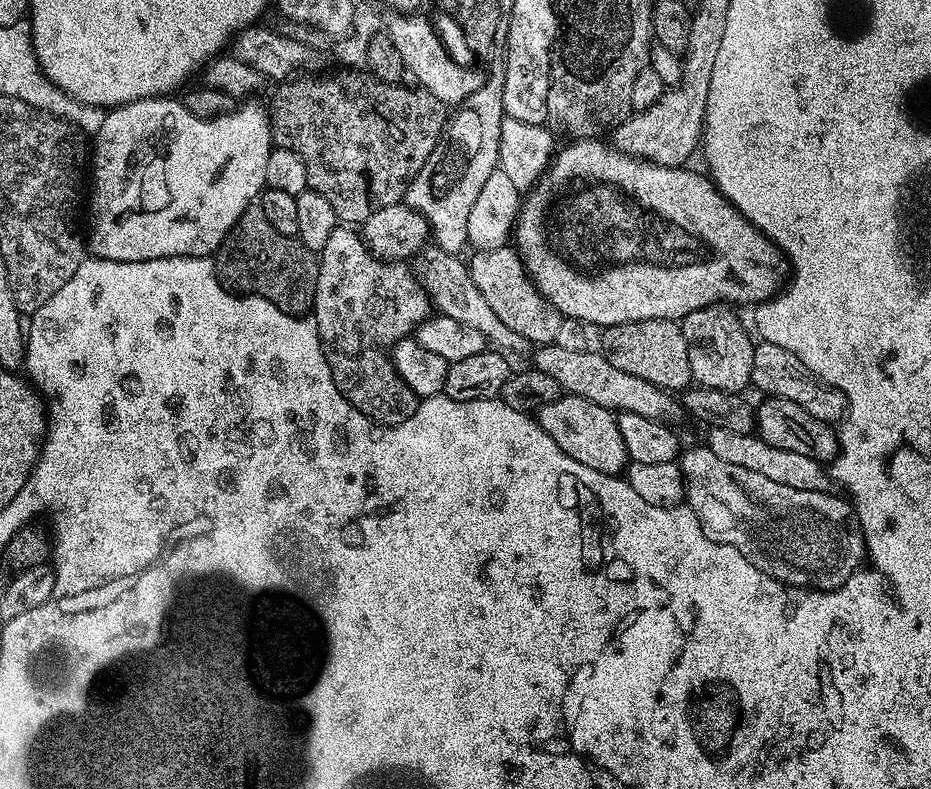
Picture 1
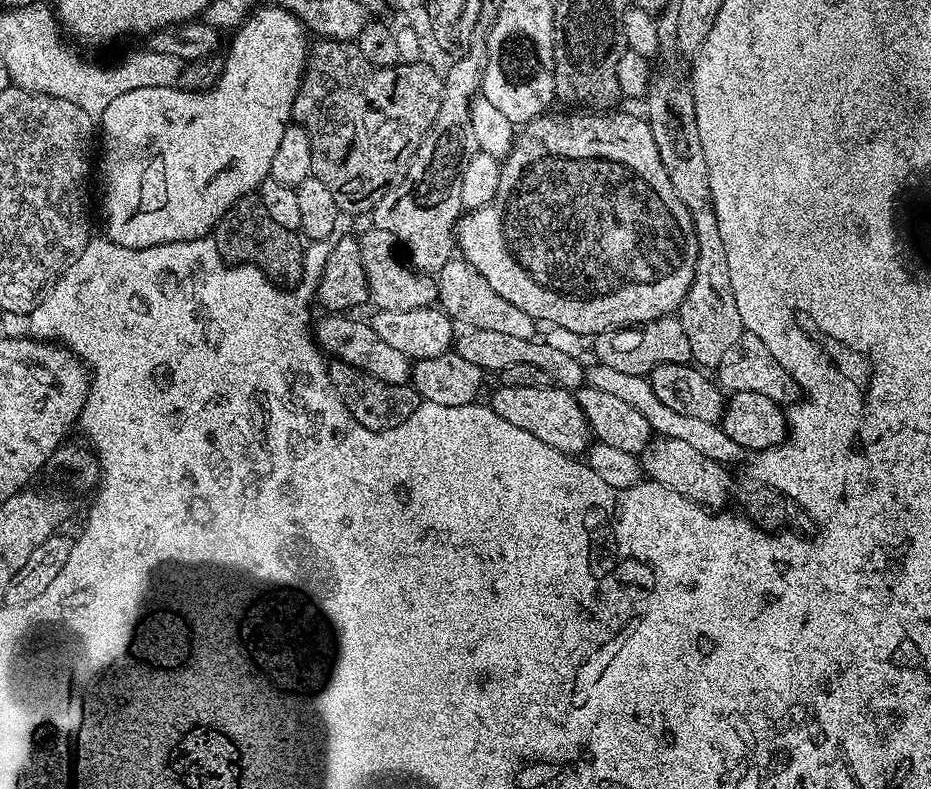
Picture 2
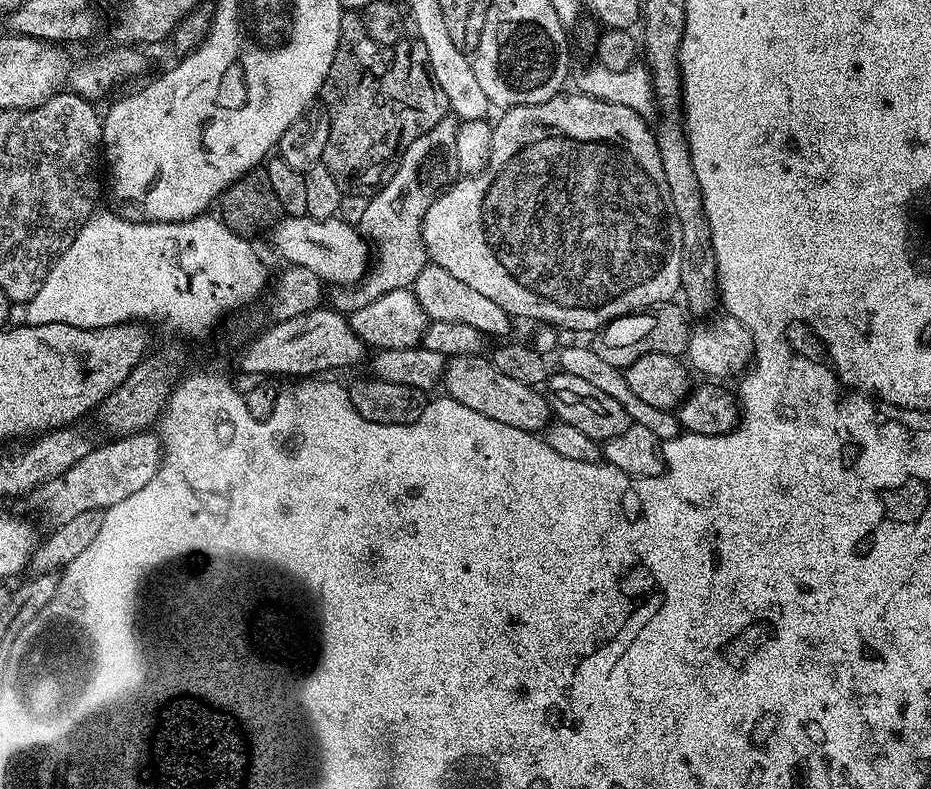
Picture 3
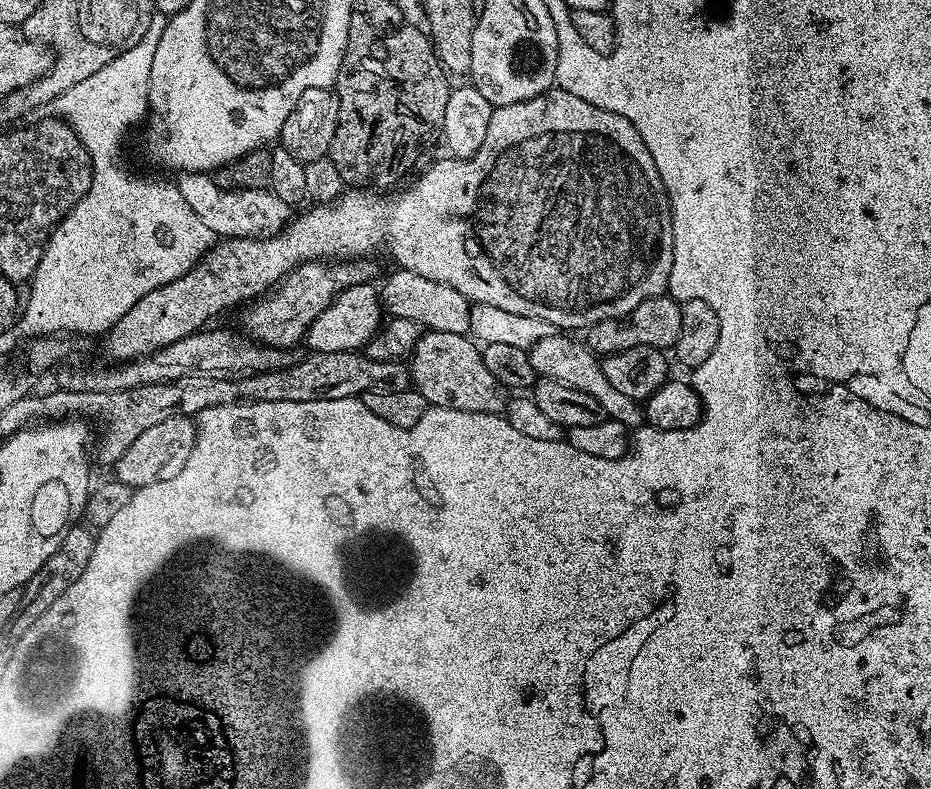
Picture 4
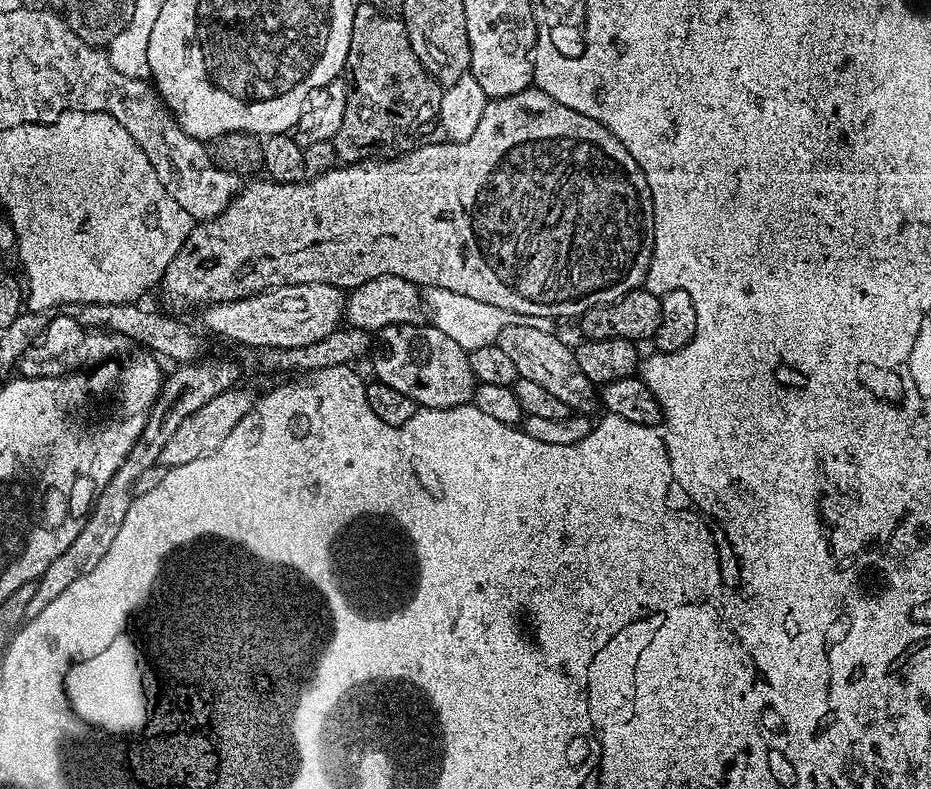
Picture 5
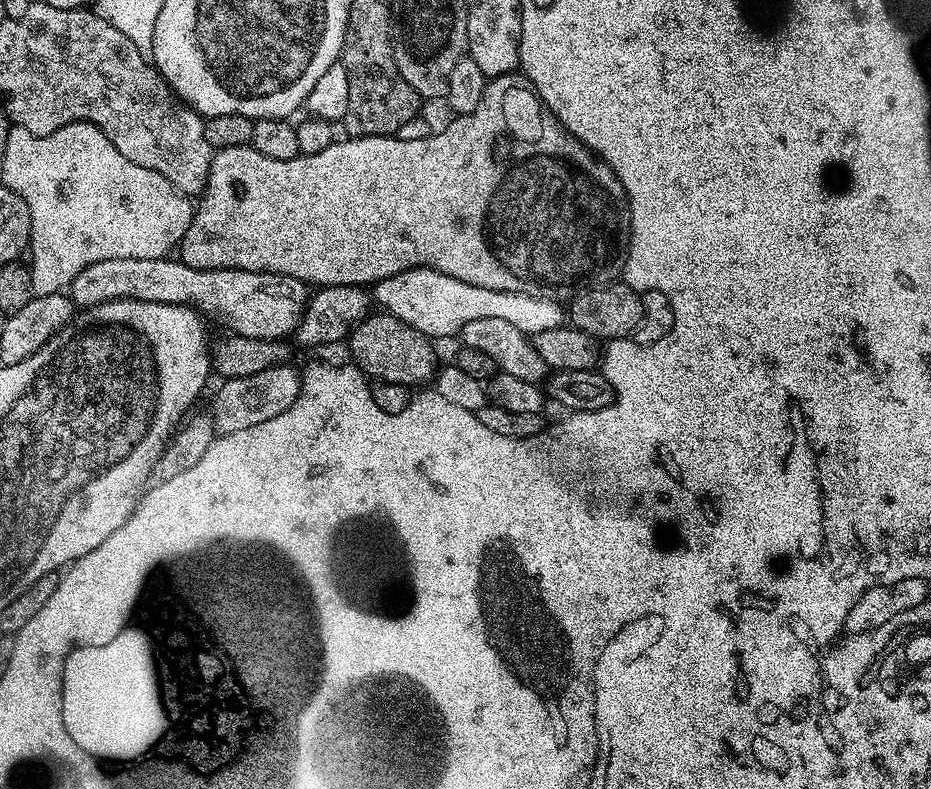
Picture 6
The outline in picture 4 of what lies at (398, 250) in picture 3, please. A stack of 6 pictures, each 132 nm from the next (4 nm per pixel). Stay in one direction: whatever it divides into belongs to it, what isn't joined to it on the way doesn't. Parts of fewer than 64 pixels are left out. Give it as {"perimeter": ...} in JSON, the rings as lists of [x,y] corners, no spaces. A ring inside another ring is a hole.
{"perimeter":[[[357,258],[347,262],[328,263],[323,260],[312,260],[309,264],[301,264],[293,272],[289,272],[278,287],[267,297],[251,305],[252,308],[244,316],[243,331],[251,339],[267,344],[270,348],[291,349],[305,339],[308,327],[336,300],[336,294],[355,284],[366,284],[375,281],[376,268],[364,258]]]}

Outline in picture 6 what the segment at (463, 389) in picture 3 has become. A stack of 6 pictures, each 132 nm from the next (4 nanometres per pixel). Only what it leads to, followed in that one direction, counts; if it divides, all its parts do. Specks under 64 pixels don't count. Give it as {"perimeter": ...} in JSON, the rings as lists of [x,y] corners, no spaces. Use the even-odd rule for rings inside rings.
{"perimeter":[[[380,310],[370,314],[348,334],[346,347],[351,363],[373,381],[385,380],[415,386],[433,379],[438,371],[436,356],[432,353],[433,341],[422,335],[414,326]]]}

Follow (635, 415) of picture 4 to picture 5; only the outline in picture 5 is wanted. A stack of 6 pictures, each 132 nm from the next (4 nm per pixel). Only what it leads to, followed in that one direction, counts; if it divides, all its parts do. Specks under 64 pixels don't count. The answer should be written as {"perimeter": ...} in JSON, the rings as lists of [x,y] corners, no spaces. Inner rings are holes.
{"perimeter":[[[510,326],[506,330],[502,330],[498,343],[500,349],[510,358],[510,362],[514,362],[521,380],[529,380],[542,386],[549,394],[554,394],[554,398],[566,402],[569,410],[579,410],[584,414],[591,413],[592,400],[594,404],[594,386],[590,382],[590,378],[586,378],[586,374],[582,374],[581,368],[578,367],[575,351],[571,347],[567,348],[556,335],[555,331],[533,330],[530,326]]]}

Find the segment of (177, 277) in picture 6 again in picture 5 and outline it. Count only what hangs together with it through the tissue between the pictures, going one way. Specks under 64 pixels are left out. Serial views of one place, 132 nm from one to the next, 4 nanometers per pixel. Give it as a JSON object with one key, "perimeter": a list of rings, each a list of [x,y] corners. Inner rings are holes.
{"perimeter":[[[322,282],[287,284],[241,300],[209,304],[203,309],[204,324],[214,335],[245,344],[251,350],[310,346],[341,327],[345,299],[341,289]]]}

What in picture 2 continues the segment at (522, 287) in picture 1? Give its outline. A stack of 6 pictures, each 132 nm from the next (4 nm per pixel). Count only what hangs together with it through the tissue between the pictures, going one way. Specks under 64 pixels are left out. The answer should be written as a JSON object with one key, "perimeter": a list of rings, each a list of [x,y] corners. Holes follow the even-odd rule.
{"perimeter":[[[453,258],[442,266],[438,273],[438,304],[443,308],[453,321],[464,323],[468,328],[481,328],[482,330],[495,330],[501,334],[511,334],[514,338],[533,339],[537,335],[537,321],[533,320],[526,310],[520,310],[514,306],[514,302],[506,302],[502,294],[486,282],[482,276],[463,258]]]}

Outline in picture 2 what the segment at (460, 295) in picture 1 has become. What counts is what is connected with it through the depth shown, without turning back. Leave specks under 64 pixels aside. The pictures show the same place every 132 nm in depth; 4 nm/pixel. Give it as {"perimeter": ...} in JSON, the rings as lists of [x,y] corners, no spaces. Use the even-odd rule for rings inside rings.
{"perimeter":[[[368,226],[364,233],[359,233],[358,239],[360,261],[364,265],[365,276],[368,279],[368,299],[372,304],[376,303],[377,309],[414,310],[437,303],[437,281],[431,275],[421,274],[406,266],[398,241],[392,233],[375,226]],[[400,256],[402,261],[400,261]]]}

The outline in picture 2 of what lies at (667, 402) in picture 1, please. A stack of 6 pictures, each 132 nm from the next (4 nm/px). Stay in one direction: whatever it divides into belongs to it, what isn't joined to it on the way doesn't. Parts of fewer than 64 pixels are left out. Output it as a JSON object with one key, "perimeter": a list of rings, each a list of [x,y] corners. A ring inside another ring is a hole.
{"perimeter":[[[468,328],[457,335],[454,340],[454,350],[462,358],[474,362],[474,366],[483,368],[485,373],[498,374],[502,370],[510,370],[510,366],[538,366],[538,370],[546,370],[549,381],[553,385],[569,390],[575,390],[585,383],[586,372],[580,364],[564,348],[556,344],[543,344],[540,338],[527,340],[514,338],[511,334],[501,334],[495,330]]]}

